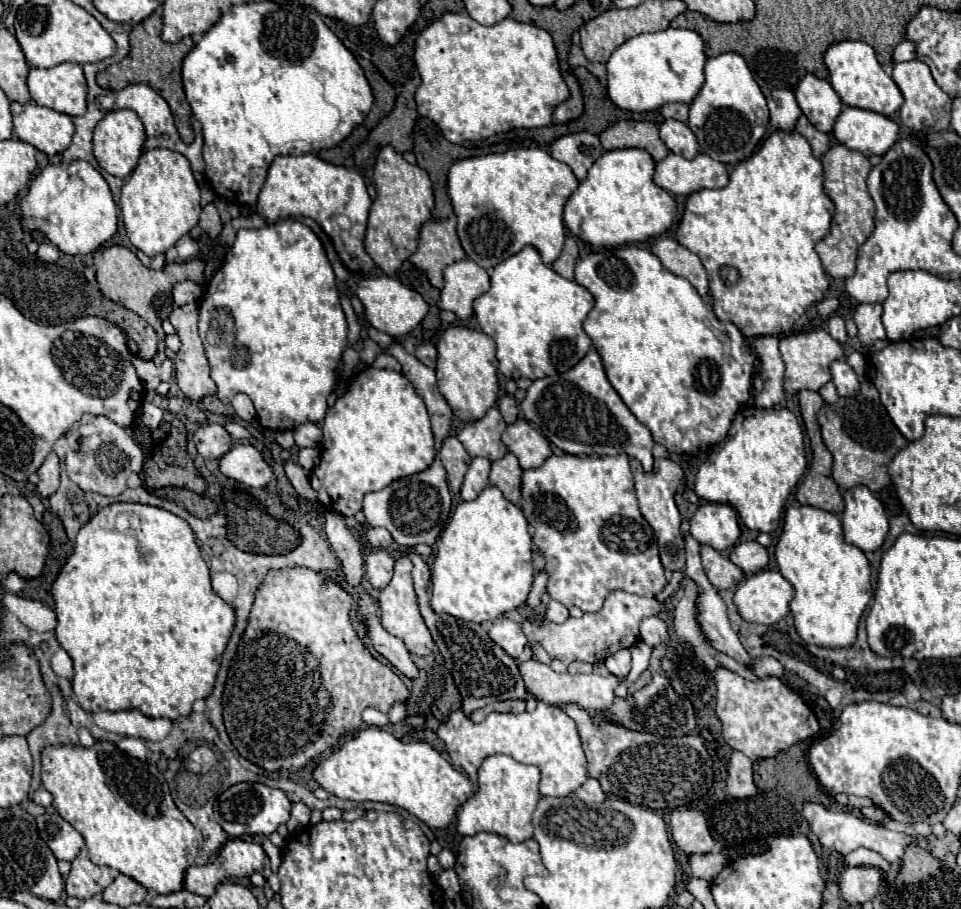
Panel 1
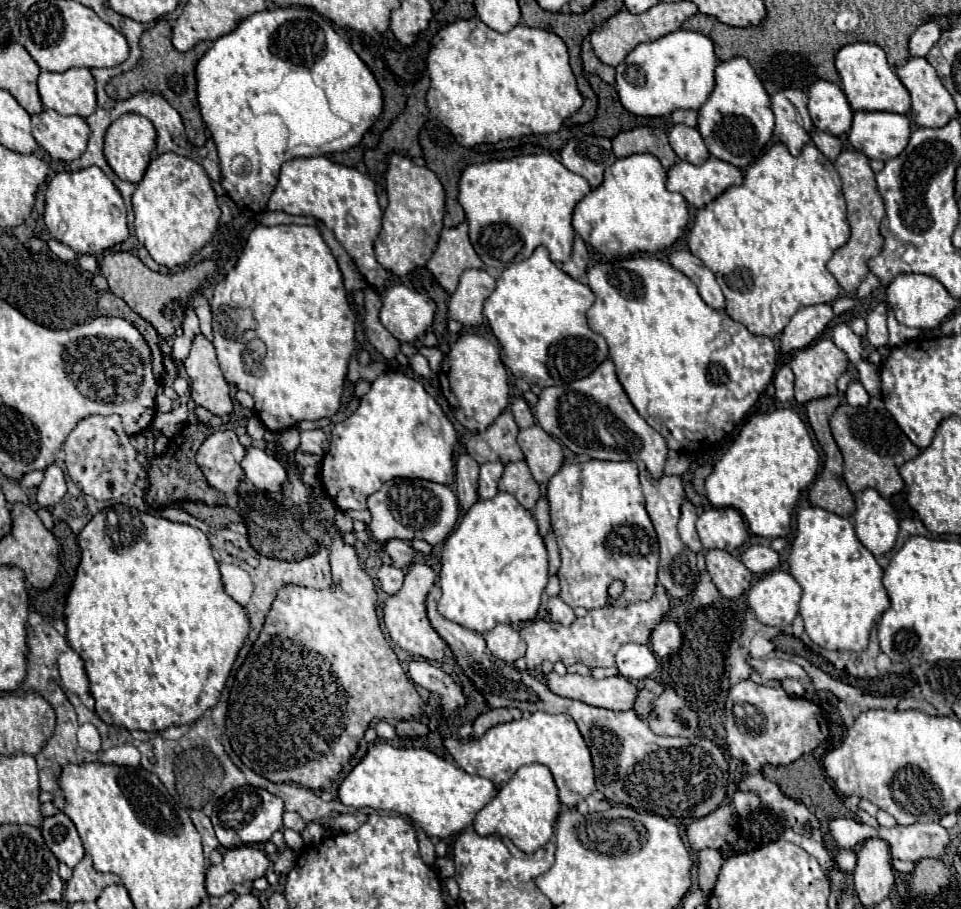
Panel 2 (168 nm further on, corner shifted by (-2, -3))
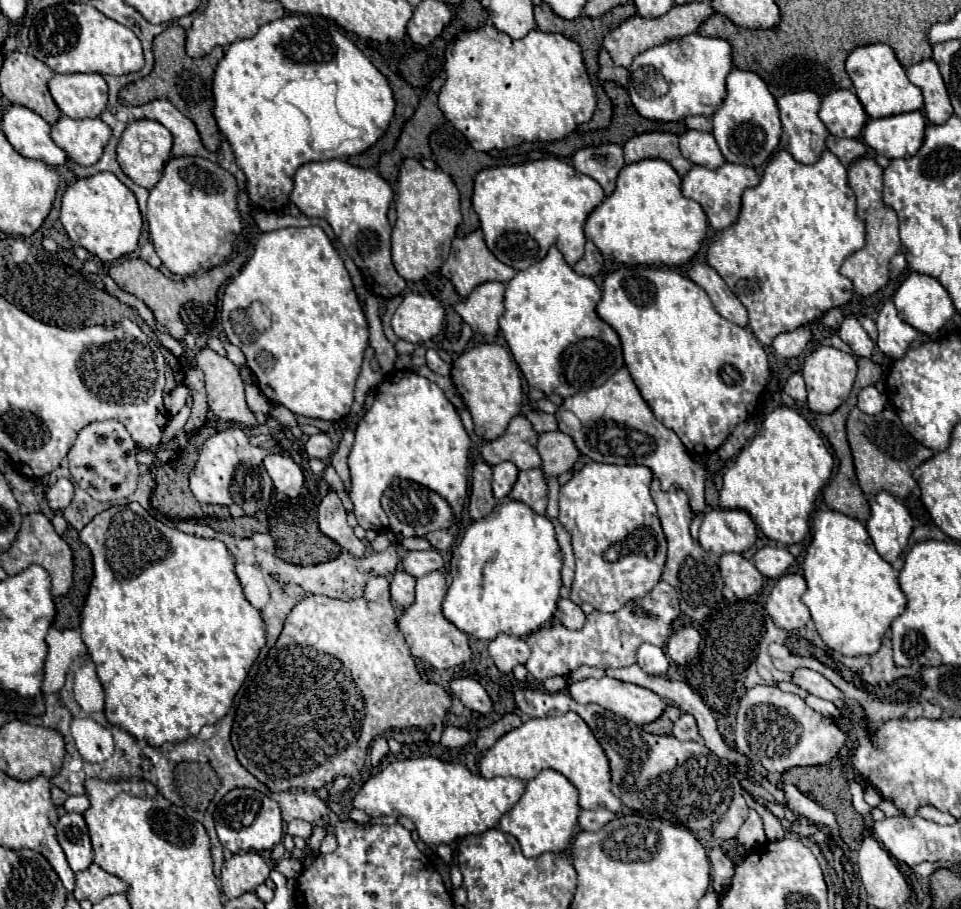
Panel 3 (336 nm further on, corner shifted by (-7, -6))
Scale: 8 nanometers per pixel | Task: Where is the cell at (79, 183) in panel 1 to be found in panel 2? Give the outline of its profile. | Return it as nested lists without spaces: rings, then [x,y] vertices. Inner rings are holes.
[[[95,165],[73,173],[63,171],[51,179],[45,195],[43,219],[53,237],[69,245],[79,255],[101,255],[109,247],[123,243],[129,237],[123,197],[113,181]]]

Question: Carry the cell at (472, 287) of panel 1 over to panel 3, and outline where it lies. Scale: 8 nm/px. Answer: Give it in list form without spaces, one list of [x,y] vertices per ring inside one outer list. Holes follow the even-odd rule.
[[[484,282],[472,290],[468,298],[456,304],[456,312],[462,320],[480,334],[496,334],[498,318],[504,312],[504,284]]]

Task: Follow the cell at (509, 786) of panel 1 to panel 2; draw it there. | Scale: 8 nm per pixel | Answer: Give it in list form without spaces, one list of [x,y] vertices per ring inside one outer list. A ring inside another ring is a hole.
[[[525,765],[515,777],[499,787],[497,797],[487,803],[475,817],[473,827],[479,835],[499,835],[511,839],[521,851],[535,853],[553,837],[553,825],[561,813],[561,801],[557,795],[555,779],[545,765]]]

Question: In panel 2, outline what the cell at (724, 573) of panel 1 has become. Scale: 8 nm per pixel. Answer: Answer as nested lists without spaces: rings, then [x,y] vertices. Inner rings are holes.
[[[721,549],[707,551],[707,573],[723,597],[741,597],[753,581],[753,573],[737,557]]]

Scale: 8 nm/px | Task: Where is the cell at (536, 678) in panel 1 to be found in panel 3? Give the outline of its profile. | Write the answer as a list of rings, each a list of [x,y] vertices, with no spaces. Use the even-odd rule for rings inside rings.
[[[586,678],[586,680],[578,680],[578,682],[572,682],[568,684],[568,692],[570,696],[578,702],[578,704],[600,704],[602,708],[608,708],[612,712],[616,712],[618,716],[624,716],[628,720],[632,720],[634,724],[648,724],[648,722],[654,722],[666,708],[666,702],[654,694],[652,690],[648,688],[642,688],[642,686],[636,686],[636,684],[628,684],[628,682],[622,682],[622,680],[616,680],[616,678],[600,678],[600,680],[594,680],[594,678]]]

